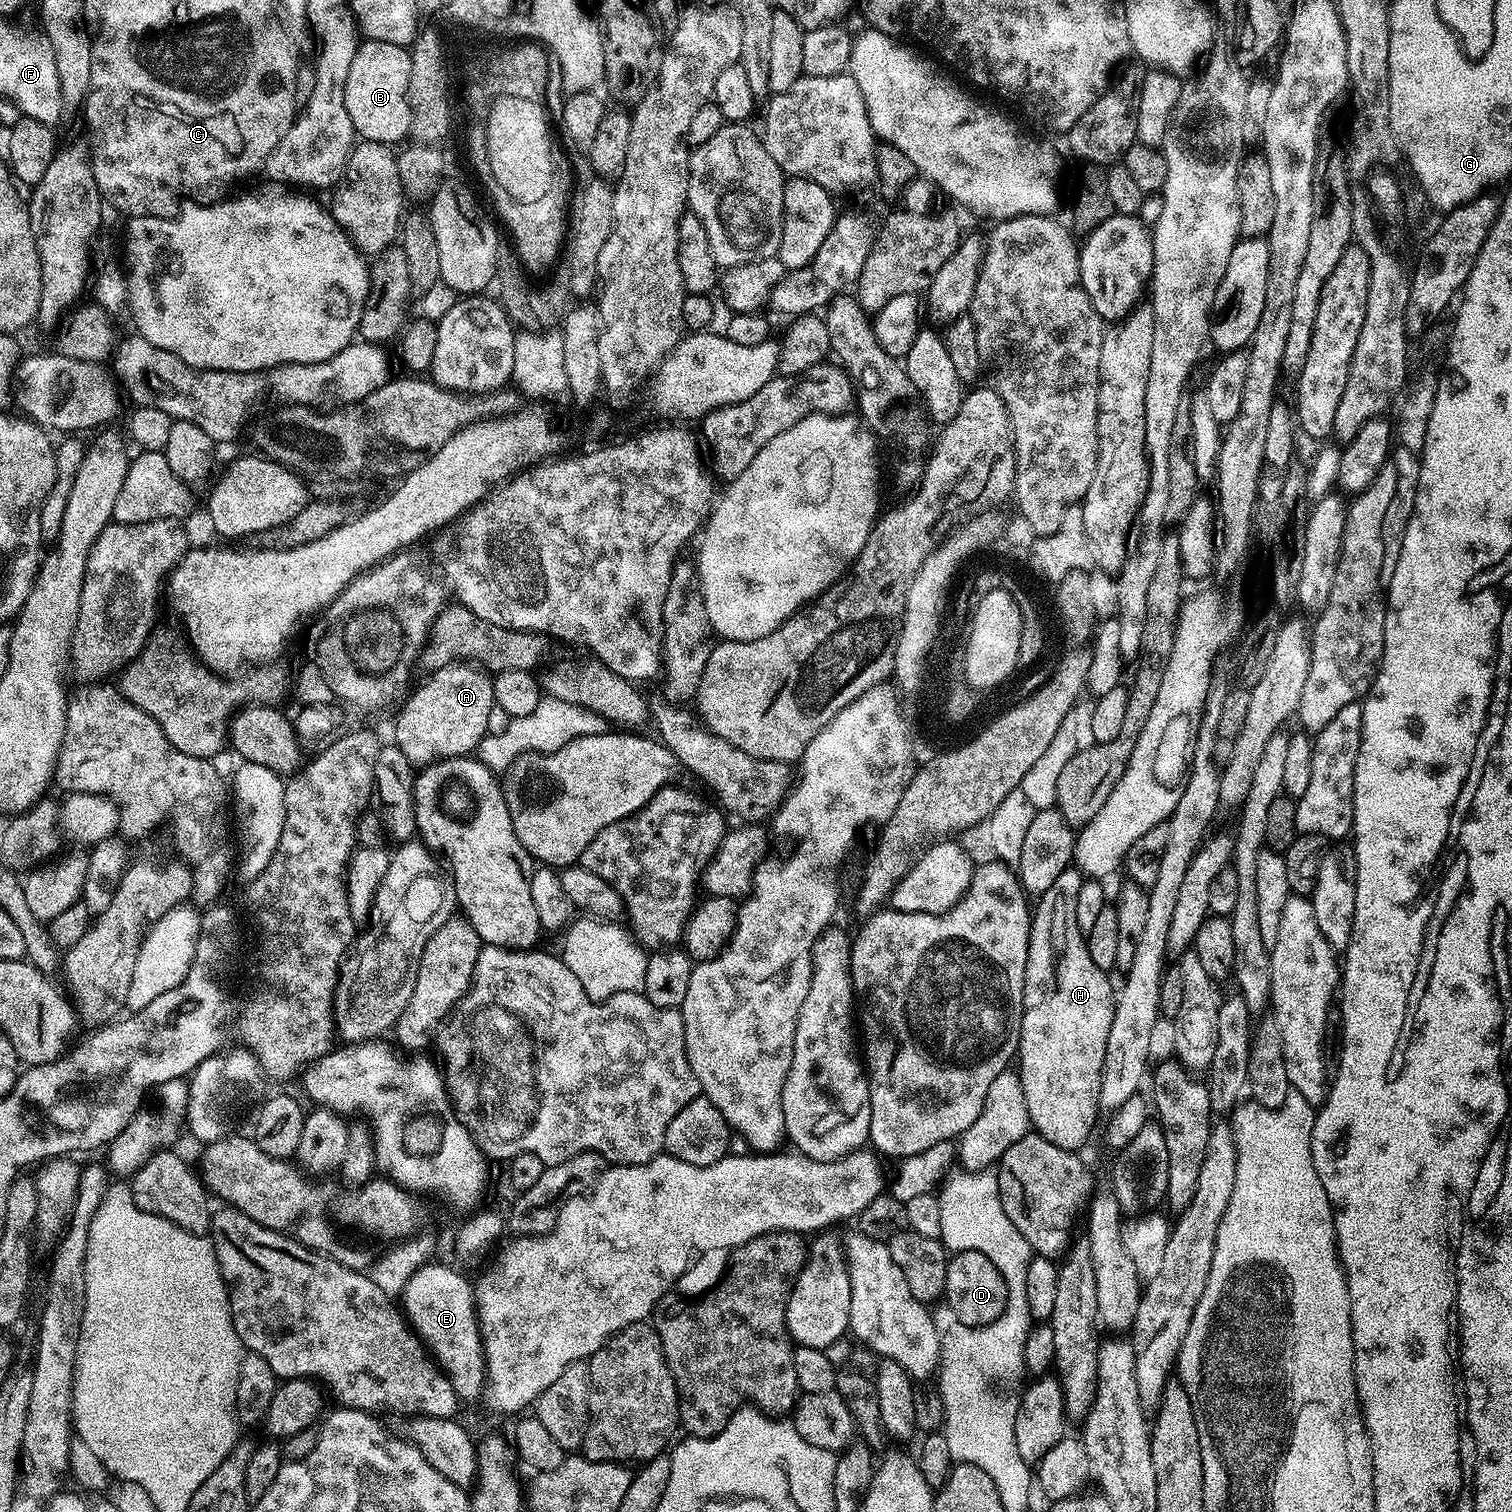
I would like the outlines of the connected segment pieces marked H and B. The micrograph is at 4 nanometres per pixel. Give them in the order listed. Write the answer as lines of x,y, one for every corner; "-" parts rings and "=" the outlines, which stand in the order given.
1070,866
1066,870
1062,870
1062,874
1058,874
1057,880
1050,885
1050,890
1046,890
1041,894
1040,897
1035,901
1034,911
1032,912
1032,925
1030,926
1030,946
1028,947
1028,965
1026,966
1026,978
1024,979
1024,1017
1022,1018
1022,1022
1020,1023
1020,1050
1018,1053
1018,1065
1020,1064
1020,1068
1018,1067
1018,1075
1020,1077
1020,1081
1022,1082
1022,1090
1026,1094
1026,1110
1028,1111
1028,1123
1034,1129
1035,1135
1041,1136
1042,1138
1046,1138
1046,1142
1054,1142
1054,1146
1058,1146
1062,1150
1066,1150
1067,1152
1079,1153
1081,1151
1080,1147
1083,1146
1084,1143
1087,1142
1088,1139
1092,1136
1092,1131
1096,1128
1096,1118
1099,1114
1102,1114
1102,1109
1100,1107
1100,1075
1102,1074
1102,1062
1106,1058
1106,1038
1110,1034
1110,1022
1114,1022
1114,1010
1116,1009
1116,1005
1114,1003
1114,984
1112,988
1112,984
1108,979
1110,979
1109,973
1103,972
1102,970
1098,970
1098,966
1094,966
1094,962
1090,962
1090,950
1088,949
1086,943
1085,933
1080,931
1080,927
1078,926
1078,914
1074,914
1074,909
1078,906
1078,890
1082,890
1082,886
1084,885
1086,877
1083,872
1080,871
1079,868
1075,866
=
365,39
357,47
354,62
350,62
350,75
346,78
346,110
361,141
373,140
379,144
396,146
399,140
407,141
412,131
412,111
408,105
411,51
403,44

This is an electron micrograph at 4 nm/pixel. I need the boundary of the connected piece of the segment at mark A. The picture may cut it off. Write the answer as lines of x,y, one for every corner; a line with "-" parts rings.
453,662
435,669
431,675
421,688
411,689
412,697
396,716
394,743
413,766
475,753
480,741
489,735
488,723
494,713
493,677
483,667
472,662

